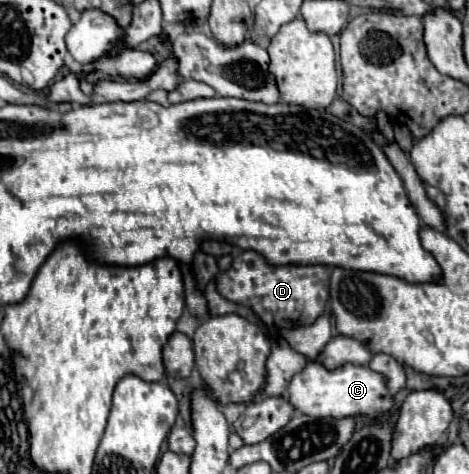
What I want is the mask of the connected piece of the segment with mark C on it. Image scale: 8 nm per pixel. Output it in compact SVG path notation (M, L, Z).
M309 363L301 373L297 373L289 385L289 403L295 411L311 417L357 417L357 415L383 415L393 407L393 397L385 387L385 377L371 371L369 367L355 367L345 363L341 369L327 371L319 363Z

